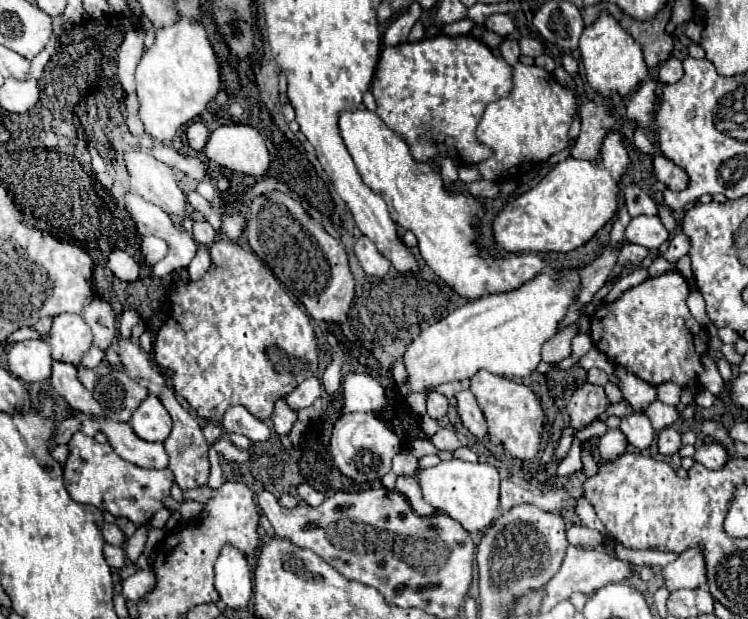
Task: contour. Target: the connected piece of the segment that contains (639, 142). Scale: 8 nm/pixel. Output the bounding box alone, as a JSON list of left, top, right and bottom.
[634,128,654,154]

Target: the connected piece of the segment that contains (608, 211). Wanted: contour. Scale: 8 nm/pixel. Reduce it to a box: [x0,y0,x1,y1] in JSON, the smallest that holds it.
[493,133,629,253]

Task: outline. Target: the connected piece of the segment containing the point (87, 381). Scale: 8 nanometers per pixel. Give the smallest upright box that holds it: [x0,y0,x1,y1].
[77,367,97,389]

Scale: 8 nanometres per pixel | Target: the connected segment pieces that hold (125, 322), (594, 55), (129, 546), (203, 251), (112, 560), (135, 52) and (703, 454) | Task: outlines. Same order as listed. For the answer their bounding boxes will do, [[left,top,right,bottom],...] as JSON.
[[120,310,142,337],[579,11,649,99],[125,527,147,561],[187,247,211,281],[103,543,125,569],[117,29,145,93],[693,443,731,469]]

